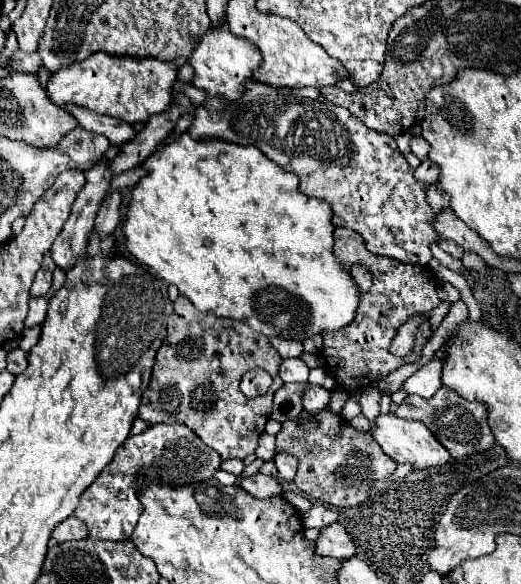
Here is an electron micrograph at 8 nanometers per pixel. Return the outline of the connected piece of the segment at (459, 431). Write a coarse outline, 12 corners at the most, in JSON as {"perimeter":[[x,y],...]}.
{"perimeter":[[447,386],[395,414],[423,422],[453,458],[495,442],[489,410]]}

